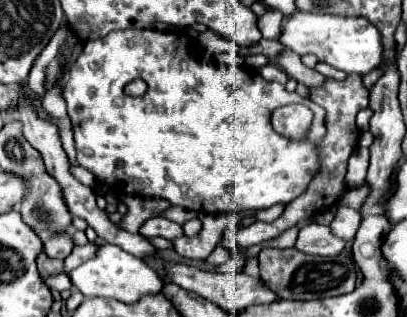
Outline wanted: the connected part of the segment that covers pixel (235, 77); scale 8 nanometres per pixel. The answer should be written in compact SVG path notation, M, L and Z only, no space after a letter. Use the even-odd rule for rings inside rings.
M125 29L125 31L113 31L103 39L95 39L91 43L85 43L81 57L75 61L69 79L65 83L65 101L67 101L67 113L71 117L73 125L73 137L75 137L75 149L77 149L77 163L91 171L95 179L103 185L111 185L119 189L125 195L135 195L135 197L157 197L157 199L167 199L173 205L179 205L183 209L195 211L195 213L227 213L227 211L257 211L257 209L267 209L277 203L289 205L293 199L305 193L313 177L319 173L319 153L317 153L317 139L323 139L325 135L325 109L297 93L289 93L281 83L275 81L265 81L257 71L241 65L217 65L211 63L207 57L199 53L195 47L197 41L189 37L185 31L173 33L173 31L155 31L155 29ZM133 79L143 79L147 83L147 91L141 97L129 97L123 93L123 87L133 81ZM287 103L303 103L313 111L313 123L307 131L305 141L293 141L287 139L279 133L273 131L269 115L273 109L283 107Z

